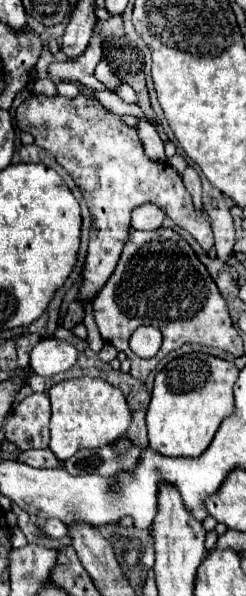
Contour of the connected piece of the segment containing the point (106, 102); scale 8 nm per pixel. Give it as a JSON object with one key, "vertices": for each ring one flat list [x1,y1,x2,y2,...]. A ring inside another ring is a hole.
{"vertices":[[79,84,79,89,82,94,94,95,106,109,117,115,131,115,149,121,140,107,136,104,125,103,115,93,109,91,99,92,82,84]]}

